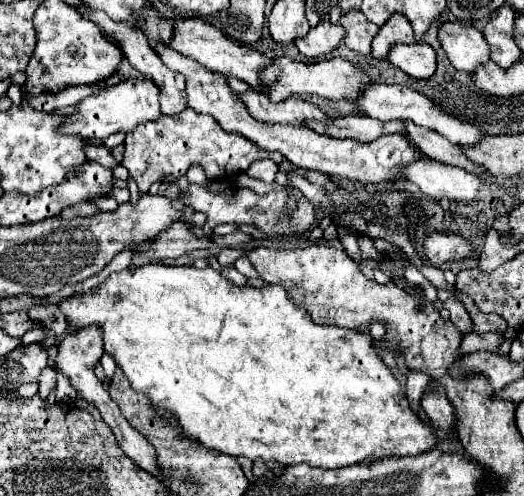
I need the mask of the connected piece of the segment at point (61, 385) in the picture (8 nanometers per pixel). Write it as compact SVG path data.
M54 368L57 373L57 389L56 398L58 402L66 402L68 400L74 400L72 398L77 397L76 390L70 384L68 378L63 375L58 369Z

